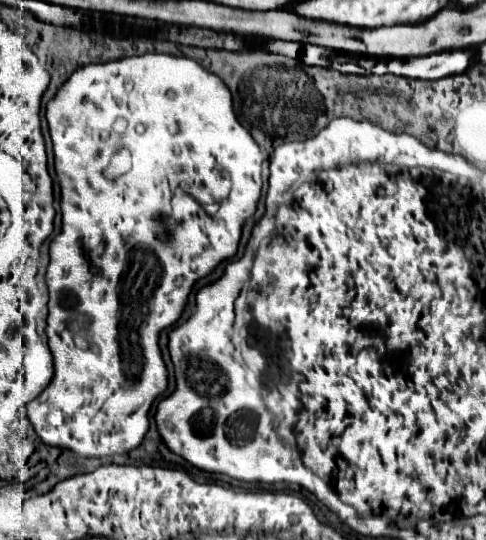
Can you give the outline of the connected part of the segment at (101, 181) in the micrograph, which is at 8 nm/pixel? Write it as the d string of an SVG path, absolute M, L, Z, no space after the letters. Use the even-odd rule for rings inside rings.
M148 52L142 56L130 56L130 58L120 58L104 64L88 64L70 74L70 78L60 86L56 96L48 102L46 106L46 120L50 128L50 138L52 138L52 150L54 150L54 166L56 166L56 176L60 180L60 208L62 208L62 230L60 234L50 242L50 264L46 270L46 284L50 292L50 302L48 302L48 312L46 319L46 335L50 352L54 356L54 378L48 384L48 388L26 405L26 413L34 432L38 438L48 444L56 446L62 450L72 450L82 458L106 458L114 454L124 454L140 446L144 434L148 432L148 412L152 402L168 388L168 370L160 352L160 332L172 324L176 324L186 308L188 296L192 292L192 286L196 280L208 276L222 260L232 258L238 250L240 234L244 222L254 216L258 200L260 200L260 190L262 190L262 178L260 178L260 168L264 162L264 154L260 146L254 142L252 134L236 120L234 108L232 108L232 94L228 86L224 84L222 78L216 78L210 70L204 70L196 60L186 58L186 56L170 56L170 54L158 54L158 52ZM118 120L128 120L128 126L124 132L132 132L134 146L132 146L132 168L118 176L108 180L102 172L110 162L110 156L124 146L124 132L116 130ZM174 168L178 168L178 184L188 184L188 194L198 200L194 210L186 210L186 216L182 216L182 224L176 226L174 236L162 240L162 224L158 222L160 214L172 216L172 190L170 190L170 174L176 174ZM140 248L140 256L132 256Z

